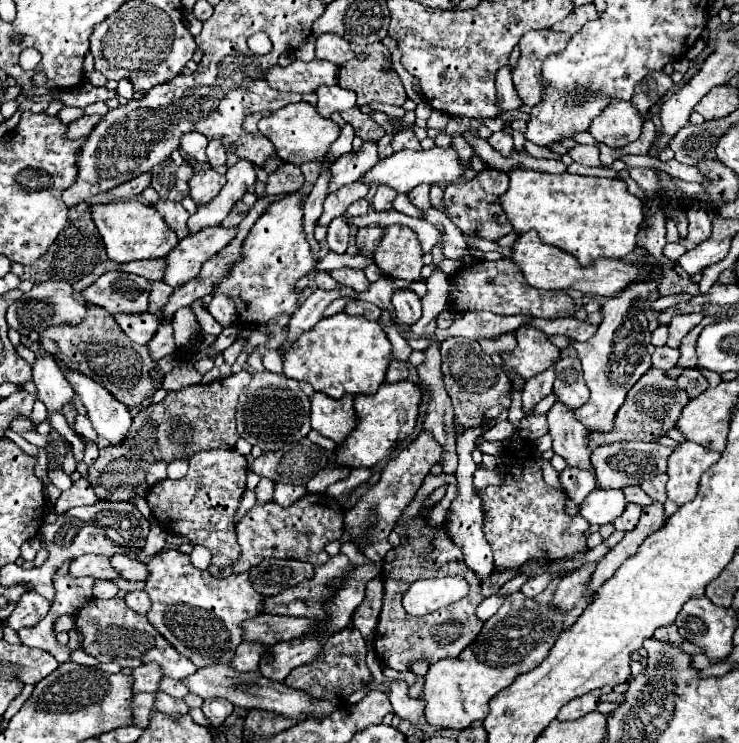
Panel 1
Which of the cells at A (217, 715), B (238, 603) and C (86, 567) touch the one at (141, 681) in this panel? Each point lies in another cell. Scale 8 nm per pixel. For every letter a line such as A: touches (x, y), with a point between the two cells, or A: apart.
A: apart
B: apart
C: apart

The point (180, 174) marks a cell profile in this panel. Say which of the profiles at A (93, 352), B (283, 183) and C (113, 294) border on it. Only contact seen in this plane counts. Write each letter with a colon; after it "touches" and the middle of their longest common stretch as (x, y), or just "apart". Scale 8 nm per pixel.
A: apart
B: apart
C: apart

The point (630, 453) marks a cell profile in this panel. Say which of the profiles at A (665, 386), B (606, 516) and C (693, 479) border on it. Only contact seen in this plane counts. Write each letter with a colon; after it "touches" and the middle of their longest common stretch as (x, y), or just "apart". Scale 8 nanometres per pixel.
A: touches (624, 440)
B: touches (608, 488)
C: touches (667, 460)

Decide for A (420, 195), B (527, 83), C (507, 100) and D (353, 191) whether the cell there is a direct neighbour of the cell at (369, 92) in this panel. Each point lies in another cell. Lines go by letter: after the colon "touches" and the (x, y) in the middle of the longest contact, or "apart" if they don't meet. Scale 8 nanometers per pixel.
A: apart
B: apart
C: apart
D: apart

